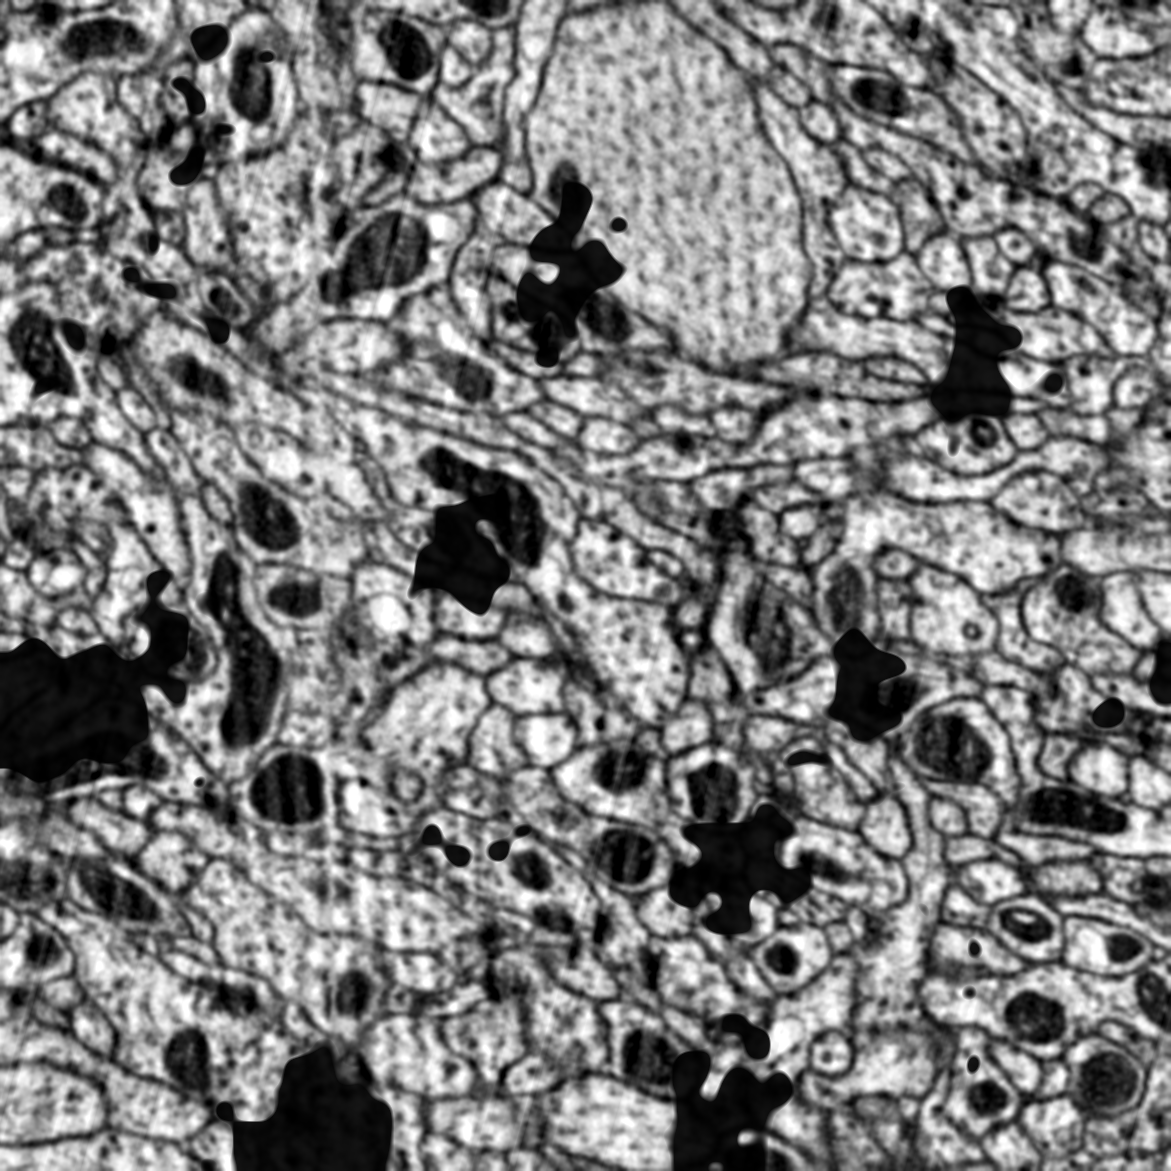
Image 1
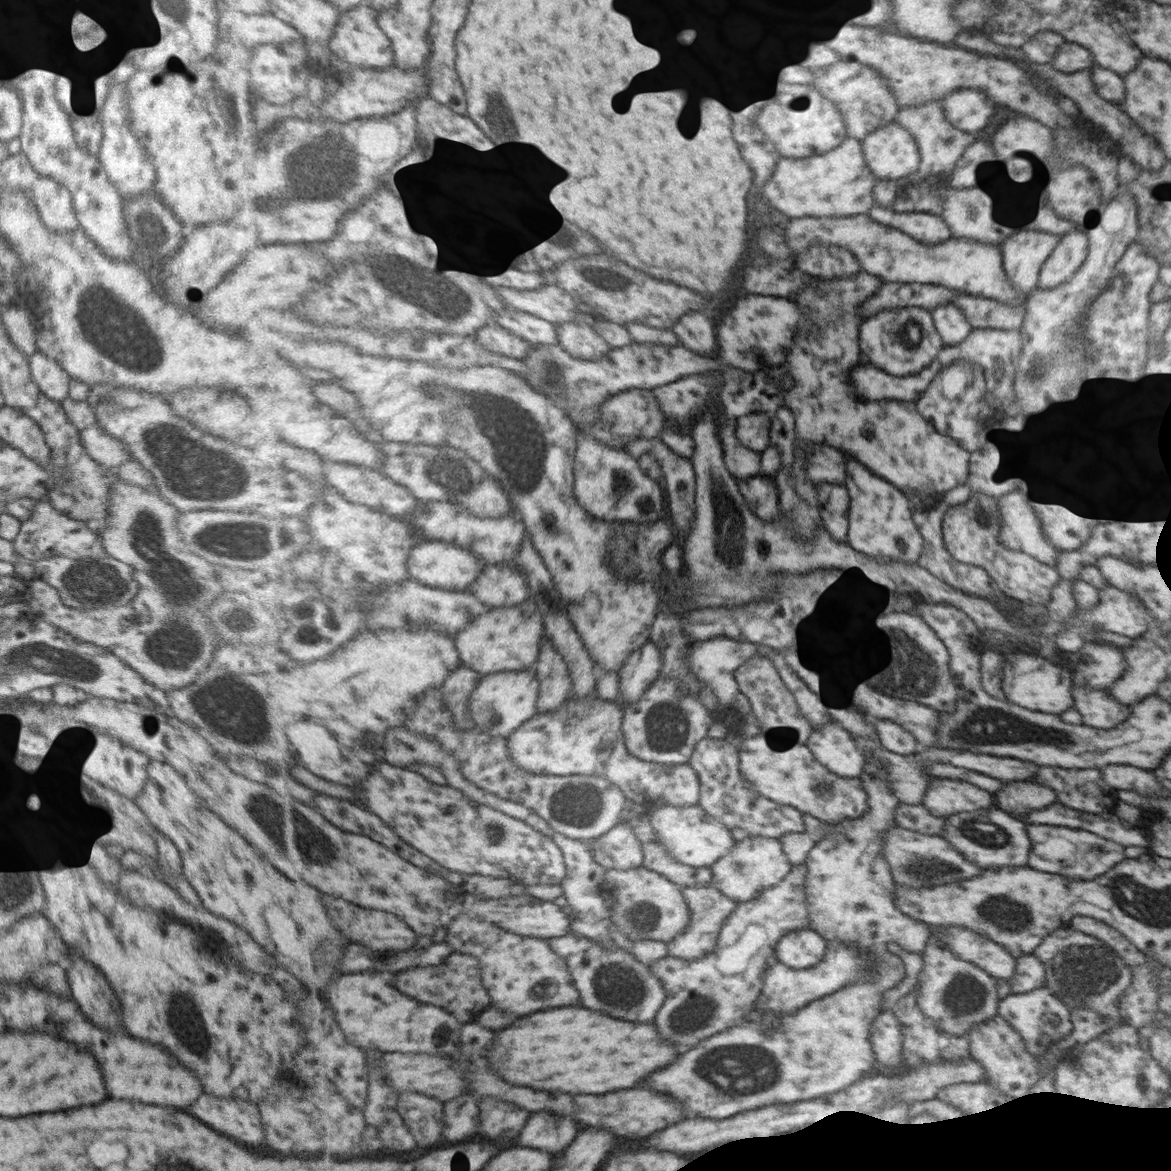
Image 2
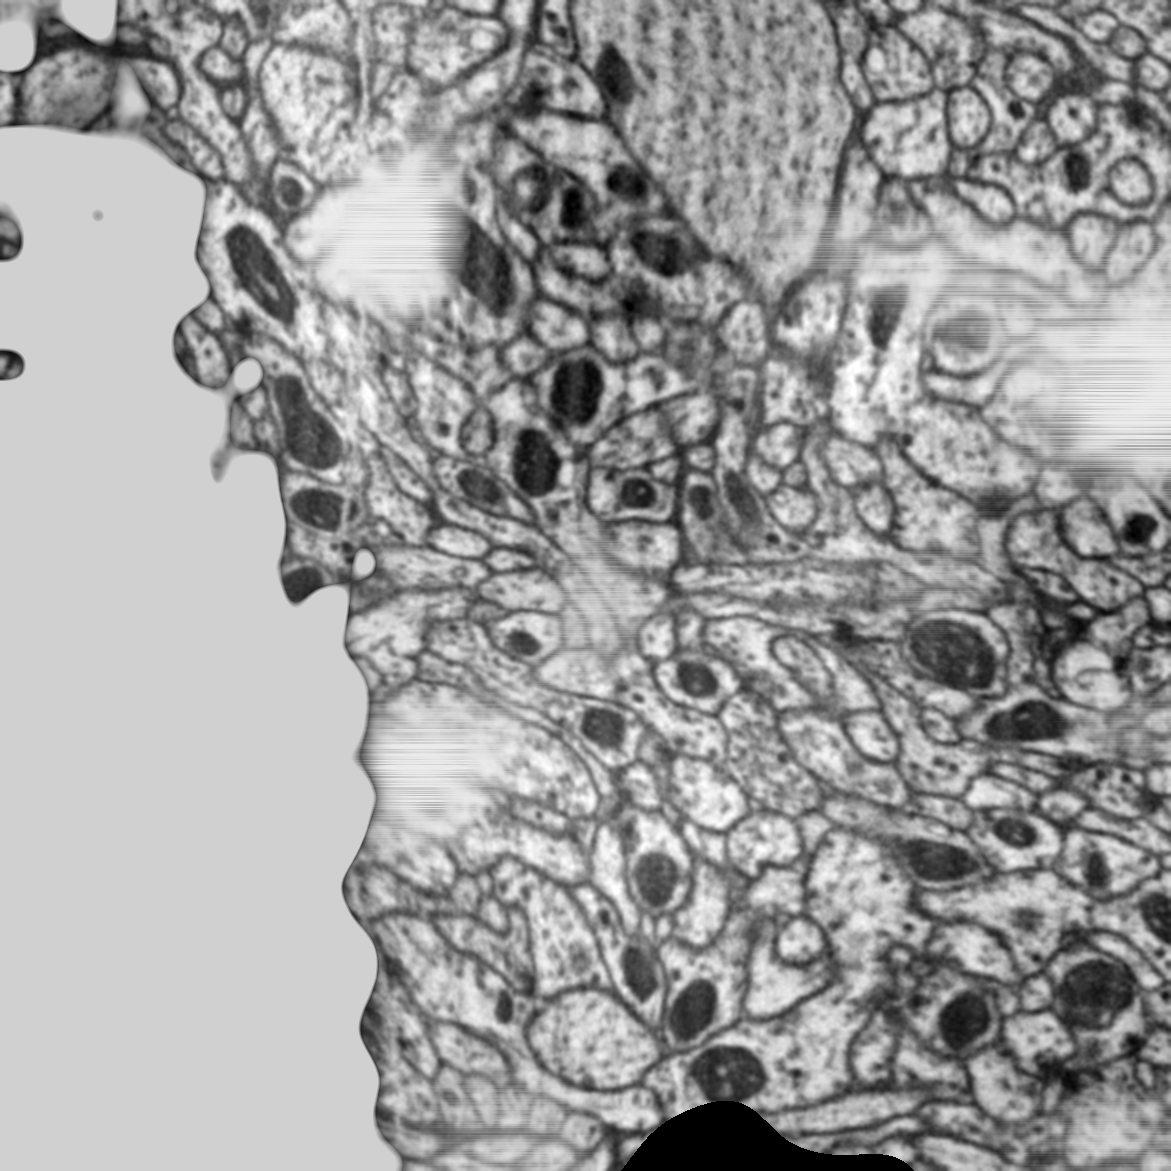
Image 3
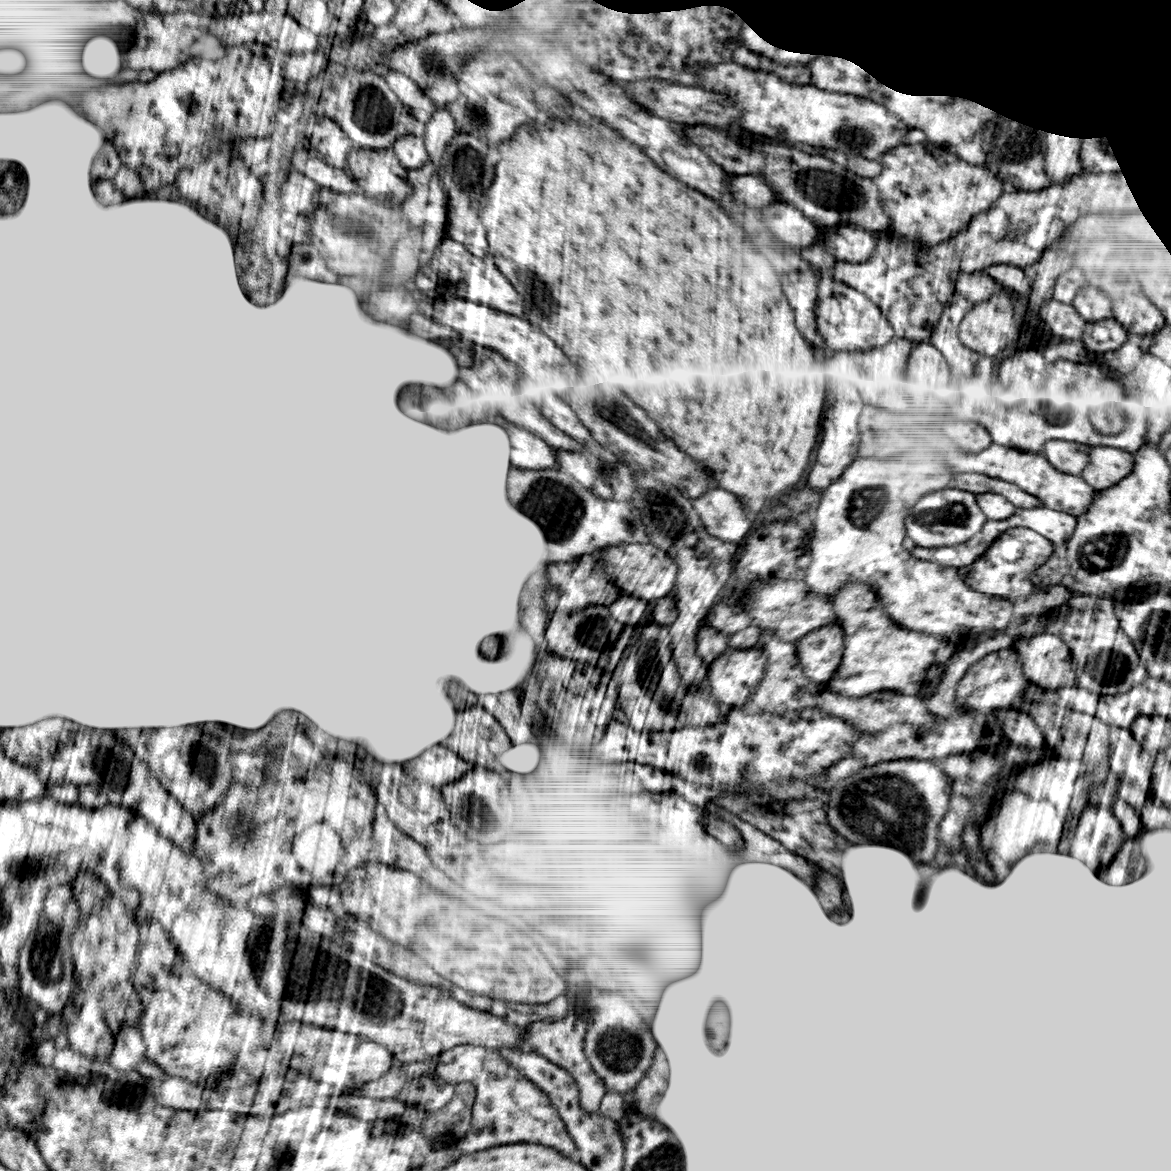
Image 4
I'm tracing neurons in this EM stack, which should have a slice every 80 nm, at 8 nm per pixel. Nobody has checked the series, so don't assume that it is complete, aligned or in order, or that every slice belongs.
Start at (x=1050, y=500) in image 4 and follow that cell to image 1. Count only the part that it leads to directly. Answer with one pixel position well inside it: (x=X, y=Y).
(x=826, y=328)

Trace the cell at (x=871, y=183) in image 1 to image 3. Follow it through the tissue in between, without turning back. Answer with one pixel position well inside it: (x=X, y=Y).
(x=873, y=4)

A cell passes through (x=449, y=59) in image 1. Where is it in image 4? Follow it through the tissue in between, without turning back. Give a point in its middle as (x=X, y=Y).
(x=412, y=151)

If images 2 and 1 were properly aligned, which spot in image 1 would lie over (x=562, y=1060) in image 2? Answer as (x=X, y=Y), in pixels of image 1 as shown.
(x=590, y=1132)

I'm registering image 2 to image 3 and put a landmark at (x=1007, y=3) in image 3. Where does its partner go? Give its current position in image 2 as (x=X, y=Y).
(x=935, y=36)

